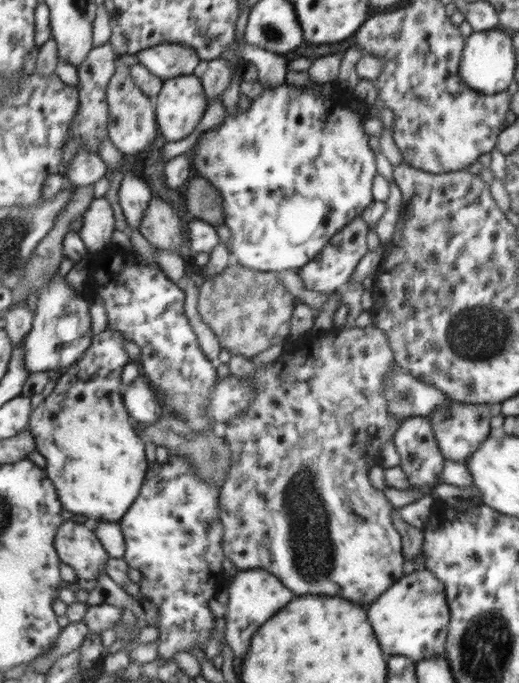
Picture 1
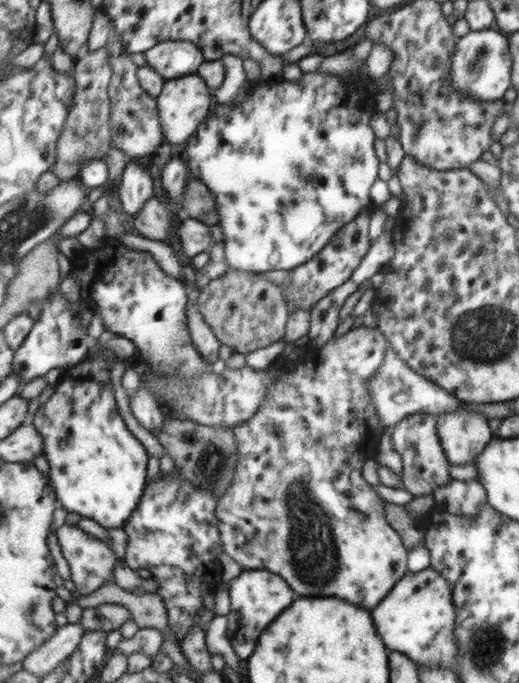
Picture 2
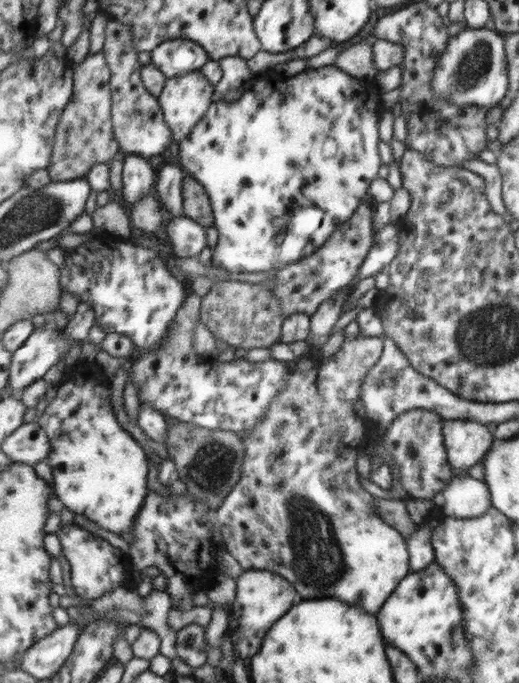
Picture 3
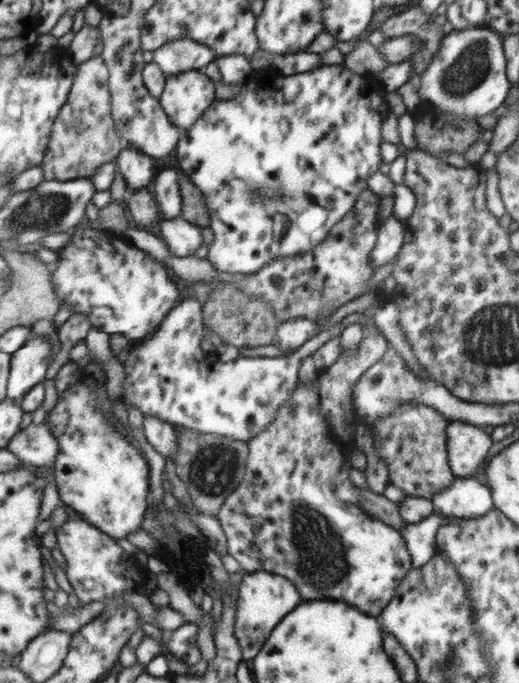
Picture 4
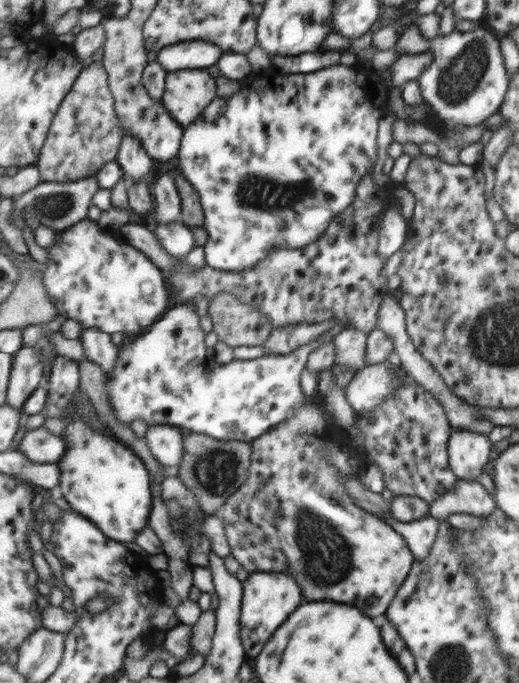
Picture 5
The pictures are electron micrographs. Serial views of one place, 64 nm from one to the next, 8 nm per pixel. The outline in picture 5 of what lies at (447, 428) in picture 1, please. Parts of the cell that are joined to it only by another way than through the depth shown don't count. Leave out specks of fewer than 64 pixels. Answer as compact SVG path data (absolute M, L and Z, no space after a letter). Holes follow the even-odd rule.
M452 428L450 440L451 469L460 479L476 481L482 466L490 458L489 437L468 429Z

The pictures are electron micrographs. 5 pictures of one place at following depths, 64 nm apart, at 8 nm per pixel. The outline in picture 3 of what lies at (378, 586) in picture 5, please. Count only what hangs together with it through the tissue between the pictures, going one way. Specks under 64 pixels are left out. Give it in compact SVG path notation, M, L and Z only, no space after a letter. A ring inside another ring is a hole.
M362 333L354 335L354 337L345 337L338 351L332 357L324 357L318 360L313 369L302 370L302 372L294 373L285 383L286 387L274 396L272 404L268 407L268 413L264 413L256 427L250 429L250 433L242 435L242 442L246 453L242 457L242 476L240 480L232 487L232 490L222 501L220 509L216 510L215 516L220 526L220 531L224 536L226 550L229 552L242 566L243 570L267 570L274 574L279 574L287 582L292 583L292 587L296 586L296 590L300 590L302 598L340 598L352 604L362 606L364 610L368 610L370 614L378 614L379 610L385 605L387 599L392 592L398 587L408 572L410 572L410 564L408 564L408 552L406 552L406 542L402 535L391 524L386 524L378 514L376 514L375 504L372 504L374 496L370 496L367 490L362 492L358 476L356 476L356 458L358 458L358 450L366 450L370 440L370 432L374 430L374 438L376 438L376 430L370 426L370 417L364 410L363 403L363 382L376 364L385 348L384 339L378 336L364 336Z

